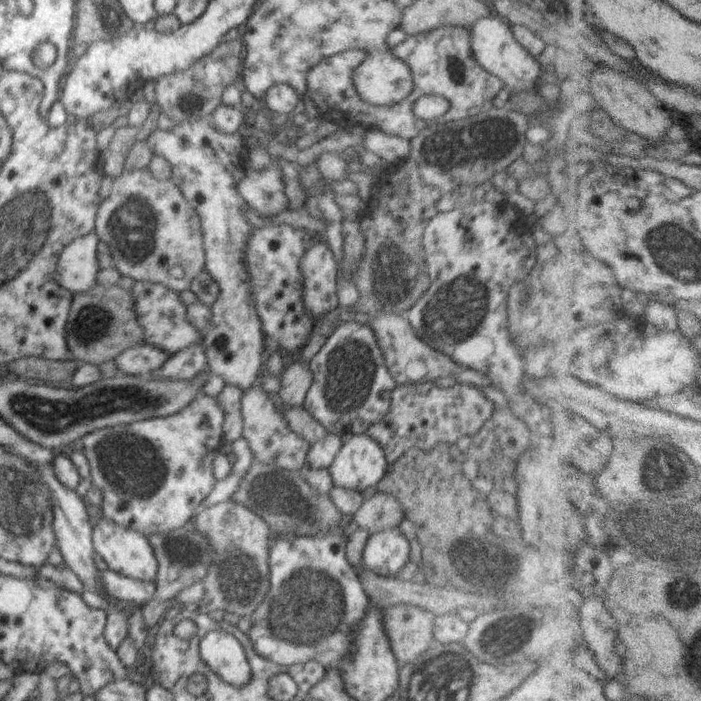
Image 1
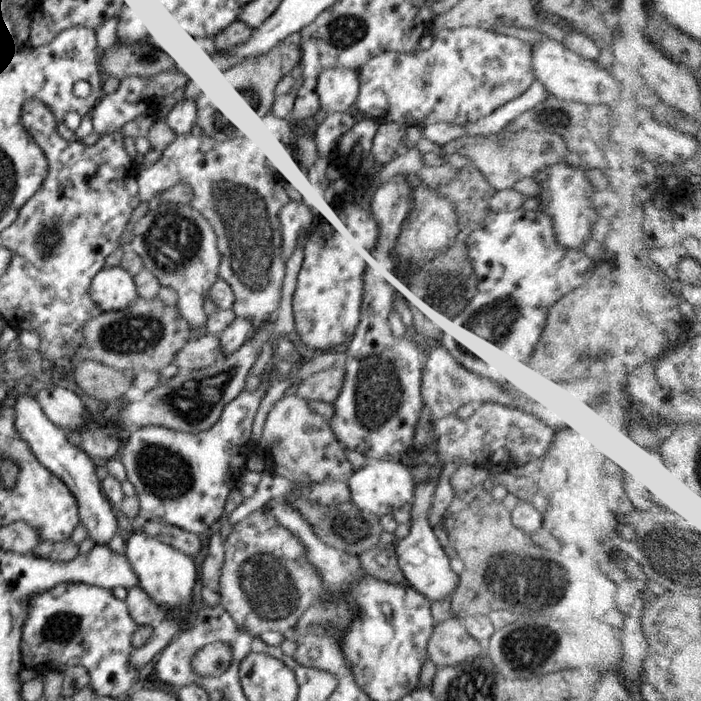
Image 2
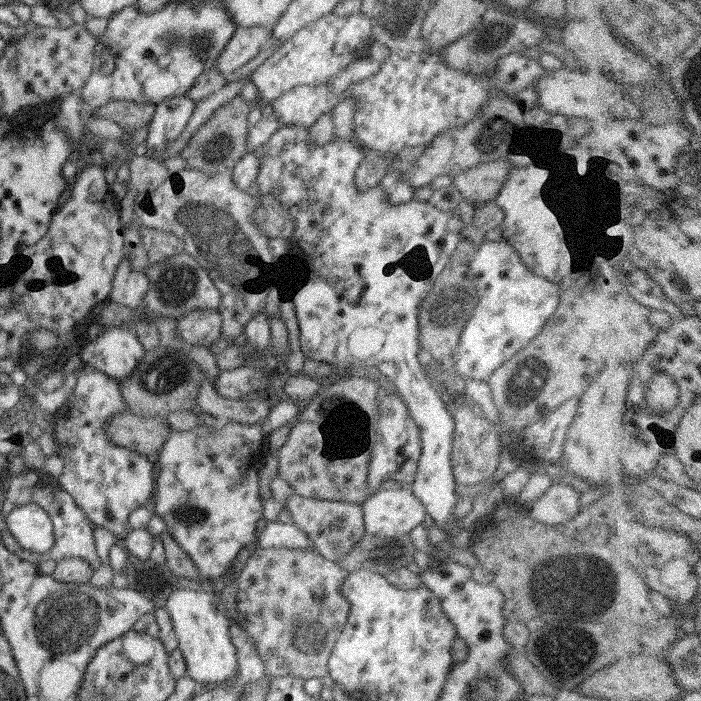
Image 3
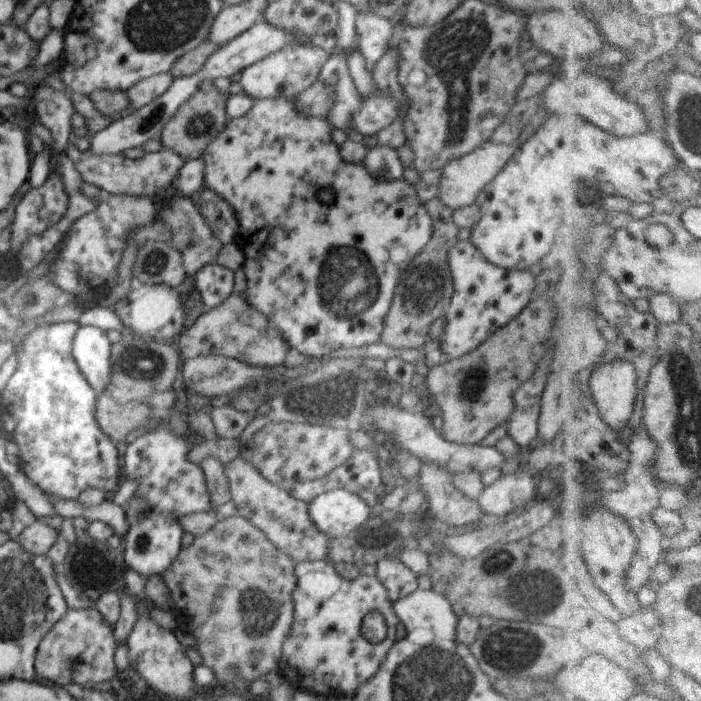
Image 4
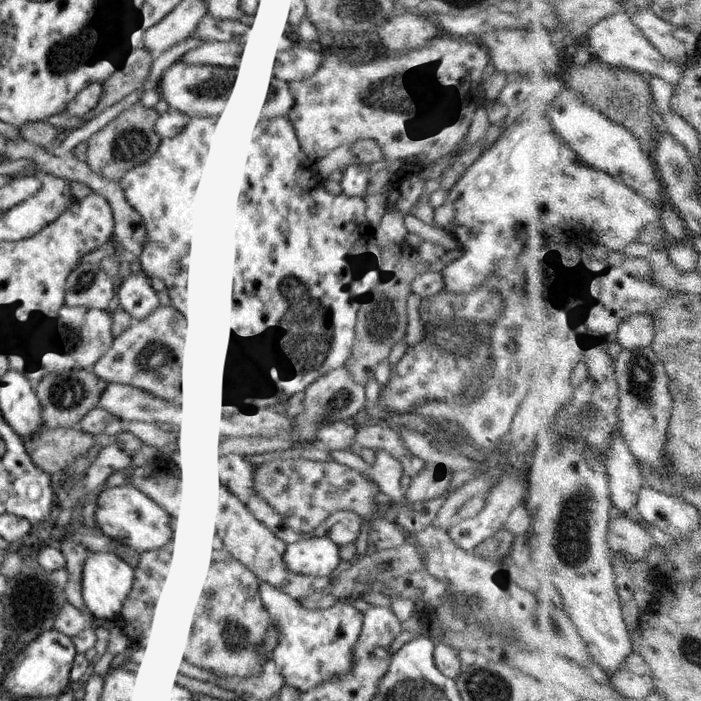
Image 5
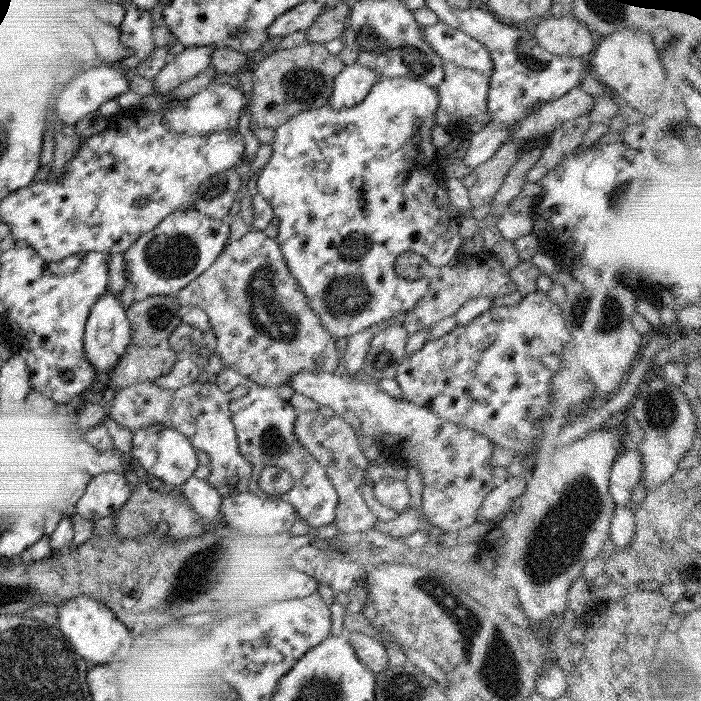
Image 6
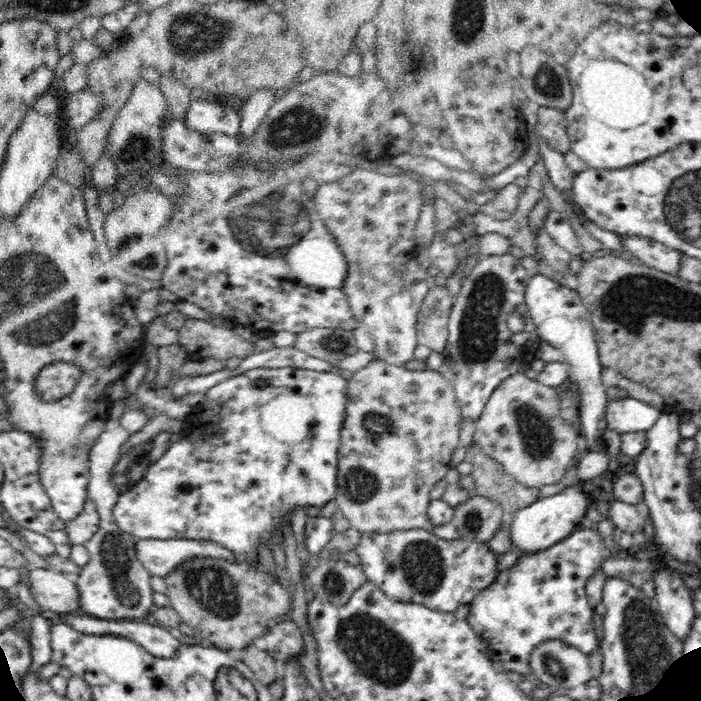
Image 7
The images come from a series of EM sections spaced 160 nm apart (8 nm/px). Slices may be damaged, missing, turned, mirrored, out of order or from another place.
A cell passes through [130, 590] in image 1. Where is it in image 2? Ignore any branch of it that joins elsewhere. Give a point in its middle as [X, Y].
[8, 580]

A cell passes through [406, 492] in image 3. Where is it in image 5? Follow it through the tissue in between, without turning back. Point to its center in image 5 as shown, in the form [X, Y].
[314, 556]

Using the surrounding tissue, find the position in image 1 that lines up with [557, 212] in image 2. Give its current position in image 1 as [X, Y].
[510, 206]

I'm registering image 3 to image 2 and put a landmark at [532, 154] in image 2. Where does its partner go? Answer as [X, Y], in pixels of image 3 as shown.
[508, 171]

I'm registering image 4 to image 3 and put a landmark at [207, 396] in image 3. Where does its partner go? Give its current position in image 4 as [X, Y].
[164, 379]

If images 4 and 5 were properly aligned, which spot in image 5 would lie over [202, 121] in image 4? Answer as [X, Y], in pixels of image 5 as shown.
[122, 146]

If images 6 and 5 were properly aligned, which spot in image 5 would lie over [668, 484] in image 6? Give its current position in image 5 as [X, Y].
[665, 413]

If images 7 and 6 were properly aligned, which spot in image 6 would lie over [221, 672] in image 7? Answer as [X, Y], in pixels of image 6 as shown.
[257, 31]

